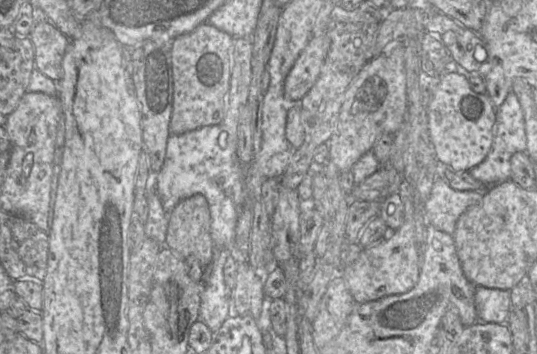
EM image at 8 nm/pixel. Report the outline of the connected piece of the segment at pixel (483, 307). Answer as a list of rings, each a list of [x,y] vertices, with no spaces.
[[[476,286],[474,299],[478,321],[506,324],[511,309],[510,290]]]

